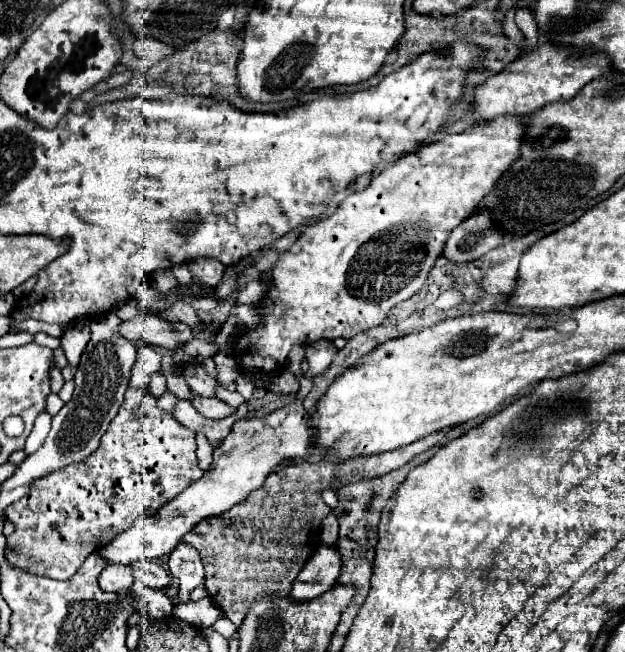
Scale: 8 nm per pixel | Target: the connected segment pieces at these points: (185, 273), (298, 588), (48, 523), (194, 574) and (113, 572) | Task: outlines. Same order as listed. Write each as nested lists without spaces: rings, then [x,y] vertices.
[[[183,263],[176,265],[171,270],[180,286],[187,286],[192,282],[193,275],[190,272],[187,264]]]
[[[296,581],[292,591],[290,591],[290,597],[296,599],[296,601],[308,601],[312,597],[318,597],[318,593],[324,593],[326,589],[330,589],[330,585],[324,585],[324,583],[300,583],[300,581]]]
[[[128,385],[124,403],[118,415],[112,419],[108,431],[102,435],[100,449],[88,457],[88,461],[72,463],[58,471],[48,473],[42,479],[36,479],[22,499],[6,507],[6,517],[14,523],[14,533],[6,539],[4,557],[10,567],[26,571],[30,575],[50,577],[50,579],[70,579],[84,563],[84,559],[106,545],[120,529],[128,529],[136,517],[150,517],[182,493],[192,481],[198,481],[204,471],[198,467],[196,459],[196,435],[190,429],[184,429],[172,413],[158,407],[140,421],[134,419],[132,409],[138,405],[138,389]]]
[[[180,543],[168,559],[170,573],[178,579],[179,601],[190,601],[190,592],[204,583],[204,567],[196,549]]]
[[[108,565],[100,573],[100,589],[102,591],[120,591],[134,587],[134,575],[130,565]]]

